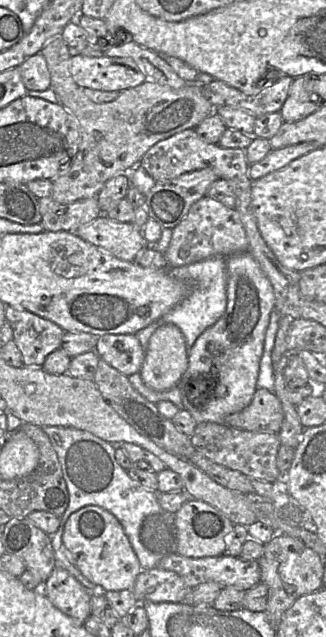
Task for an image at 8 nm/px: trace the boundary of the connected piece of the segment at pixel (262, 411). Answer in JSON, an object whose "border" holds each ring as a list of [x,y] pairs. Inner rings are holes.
{"border":[[[257,388],[251,403],[243,410],[225,417],[223,424],[253,433],[274,433],[278,434],[284,419],[283,409],[279,399],[274,392],[264,388]]]}

